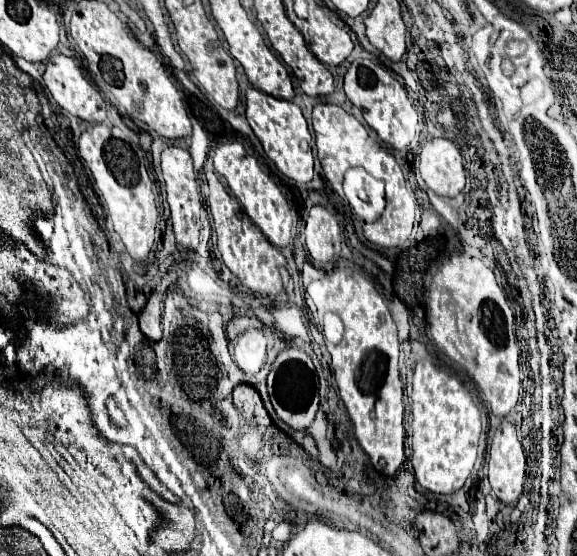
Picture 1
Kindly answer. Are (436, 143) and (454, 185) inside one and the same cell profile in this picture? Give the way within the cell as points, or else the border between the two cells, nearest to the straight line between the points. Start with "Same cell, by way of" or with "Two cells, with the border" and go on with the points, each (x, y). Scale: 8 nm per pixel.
Same cell, by way of (446, 169)

